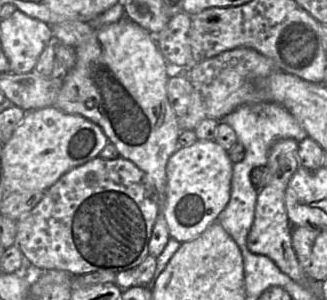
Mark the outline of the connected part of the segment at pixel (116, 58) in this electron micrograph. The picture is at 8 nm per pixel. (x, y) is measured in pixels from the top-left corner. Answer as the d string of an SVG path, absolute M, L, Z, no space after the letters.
M127 17L94 30L85 42L75 48L75 51L76 63L63 79L53 106L65 113L80 115L97 124L109 142L116 147L119 157L130 160L146 173L158 194L158 215L148 244L149 255L157 258L170 239L164 217L166 164L178 148L178 136L181 133L178 117L168 101L167 62L158 48L155 36Z

